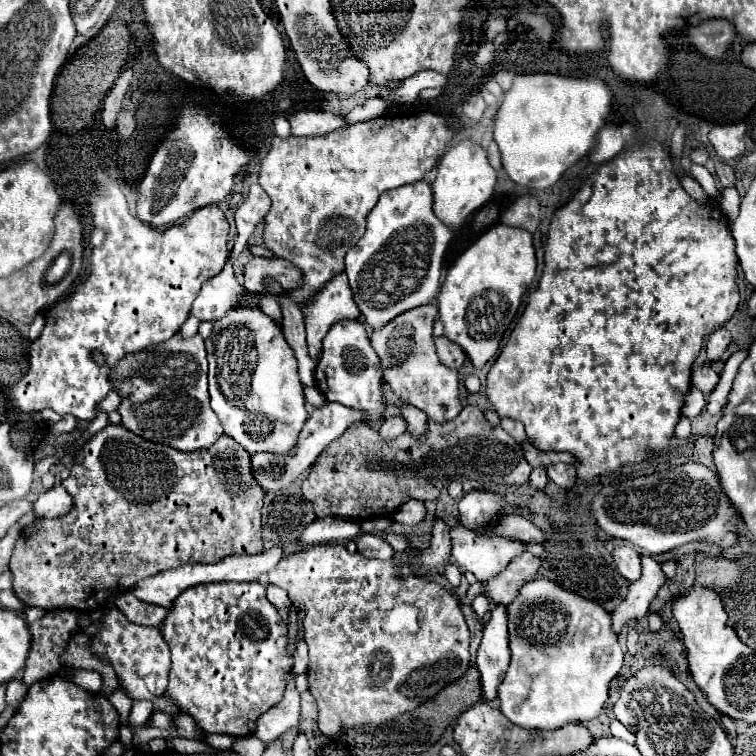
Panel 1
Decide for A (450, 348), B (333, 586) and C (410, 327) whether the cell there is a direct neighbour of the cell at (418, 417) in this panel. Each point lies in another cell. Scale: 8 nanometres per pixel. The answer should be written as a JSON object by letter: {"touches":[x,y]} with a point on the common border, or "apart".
{"A":"apart","B":"apart","C":{"touches":[419,409]}}

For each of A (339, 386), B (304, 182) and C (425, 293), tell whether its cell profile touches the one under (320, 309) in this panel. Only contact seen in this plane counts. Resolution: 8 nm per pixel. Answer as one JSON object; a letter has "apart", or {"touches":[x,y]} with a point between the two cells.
{"A":{"touches":[329,329]},"B":{"touches":[321,286]},"C":{"touches":[352,295]}}

